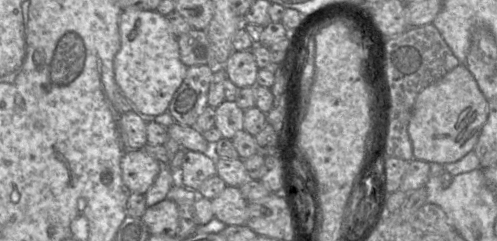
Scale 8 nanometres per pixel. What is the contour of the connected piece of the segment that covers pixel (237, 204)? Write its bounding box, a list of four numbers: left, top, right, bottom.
[211,186,248,225]

